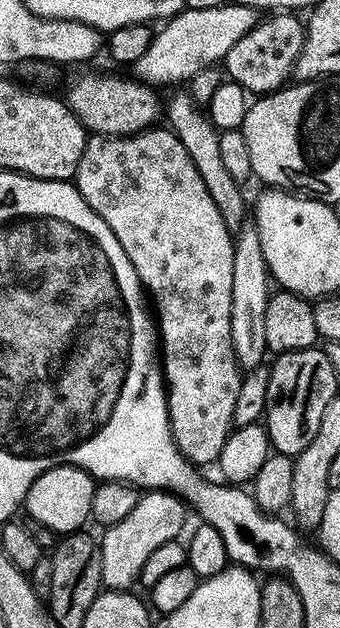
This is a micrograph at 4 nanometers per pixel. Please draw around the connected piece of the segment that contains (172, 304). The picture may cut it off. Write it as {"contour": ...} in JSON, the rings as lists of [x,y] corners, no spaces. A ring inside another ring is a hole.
{"contour":[[[164,125],[150,127],[136,135],[89,134],[82,149],[82,161],[78,161],[74,186],[86,205],[110,225],[110,233],[118,237],[118,245],[122,245],[126,257],[130,257],[130,265],[134,265],[141,288],[150,296],[158,320],[158,343],[164,346],[162,374],[168,392],[172,436],[178,449],[192,463],[215,464],[222,453],[222,445],[226,445],[228,435],[234,430],[232,418],[242,378],[230,333],[233,232],[226,229],[226,221],[222,221],[222,213],[218,213],[218,205],[214,205],[206,181],[202,181],[198,169],[194,169],[186,145],[182,145],[176,134]]]}

